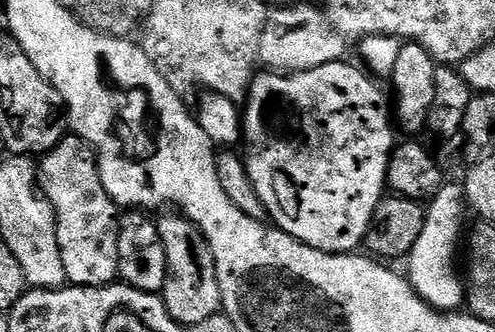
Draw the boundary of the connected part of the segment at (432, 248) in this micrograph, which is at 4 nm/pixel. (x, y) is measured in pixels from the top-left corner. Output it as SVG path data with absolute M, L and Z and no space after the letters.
M445 183L443 190L439 190L439 194L428 201L423 232L413 252L407 257L409 282L430 305L442 311L460 309L467 300L467 284L462 269L461 272L457 269L457 247L463 244L461 231L465 228L465 208L467 212L464 183Z

